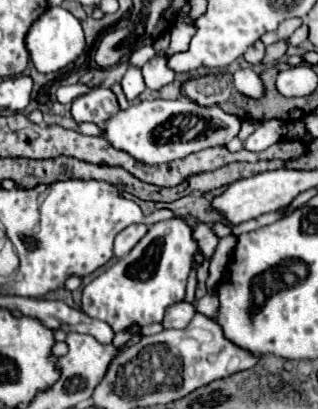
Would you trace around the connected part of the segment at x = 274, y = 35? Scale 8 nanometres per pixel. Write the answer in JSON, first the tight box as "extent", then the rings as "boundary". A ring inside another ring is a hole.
{"extent":[264,18,302,44],"boundary":[[[300,18],[284,20],[284,22],[278,26],[278,30],[274,30],[274,32],[270,32],[270,34],[264,36],[264,42],[266,42],[266,44],[272,44],[272,42],[278,42],[278,40],[288,40],[298,26],[302,26],[302,20],[300,20]]]}

